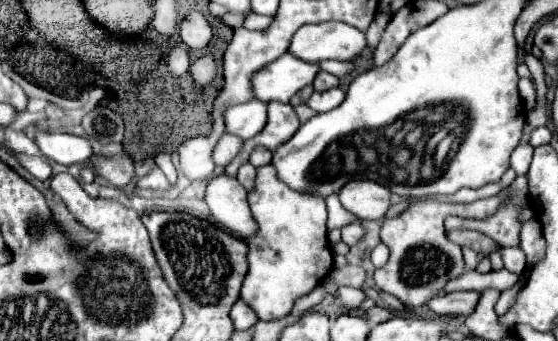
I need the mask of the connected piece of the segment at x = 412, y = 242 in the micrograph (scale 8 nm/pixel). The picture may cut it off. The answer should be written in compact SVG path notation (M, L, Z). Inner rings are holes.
M505 190L497 196L473 202L473 204L445 204L435 200L415 202L397 216L385 218L381 226L381 240L389 246L391 256L383 268L375 270L375 284L379 290L393 294L405 306L417 308L429 302L435 292L441 292L445 284L453 278L459 278L465 272L465 262L461 258L461 246L447 240L443 232L443 220L449 214L465 218L487 218L501 206Z

